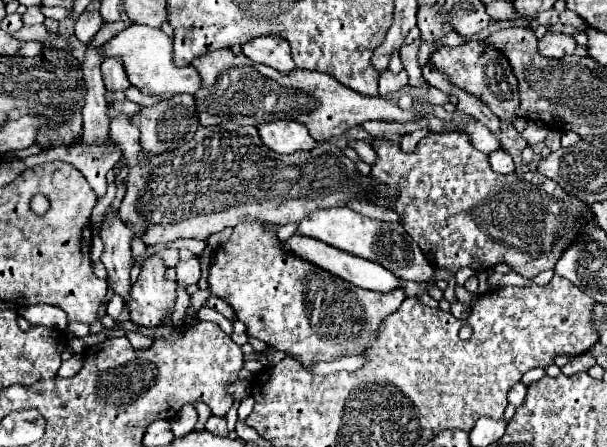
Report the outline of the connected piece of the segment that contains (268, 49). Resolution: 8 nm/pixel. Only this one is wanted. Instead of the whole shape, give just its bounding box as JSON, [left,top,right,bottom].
[242,36,296,72]

